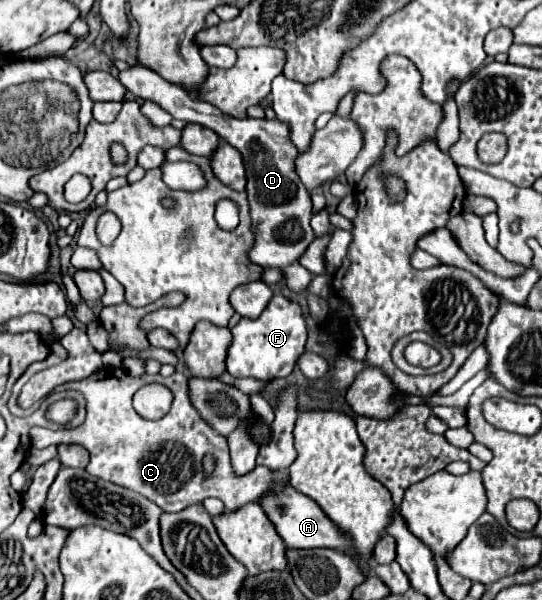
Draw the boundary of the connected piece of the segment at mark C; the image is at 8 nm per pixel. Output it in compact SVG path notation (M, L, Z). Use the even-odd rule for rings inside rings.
M105 366L87 380L65 384L63 390L79 390L85 394L85 422L69 430L49 430L33 426L33 448L41 450L51 444L81 444L91 452L91 462L87 464L89 474L111 480L115 484L123 484L143 494L149 500L155 500L165 512L181 512L193 504L201 504L209 496L219 498L225 504L227 512L235 512L247 502L259 502L269 492L277 492L279 488L289 484L287 472L277 472L267 466L255 466L245 476L237 476L233 472L225 436L219 436L193 408L189 400L189 378L181 372L175 372L169 378L163 378L159 374L135 378L129 372L123 372L123 368ZM151 382L163 384L173 392L171 410L163 416L163 420L157 422L141 418L131 406L133 394L141 386ZM207 452L215 454L219 464L211 480L203 476L203 456Z

